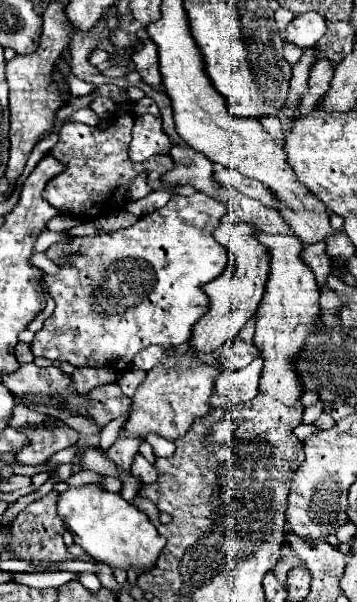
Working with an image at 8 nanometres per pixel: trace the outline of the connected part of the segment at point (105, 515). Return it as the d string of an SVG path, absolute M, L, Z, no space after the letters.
M98 483L68 487L64 493L58 495L56 505L60 519L74 537L74 543L106 565L122 569L136 567L138 571L152 569L160 551L166 545L164 537L158 535L146 513L122 499L122 495L106 491Z

